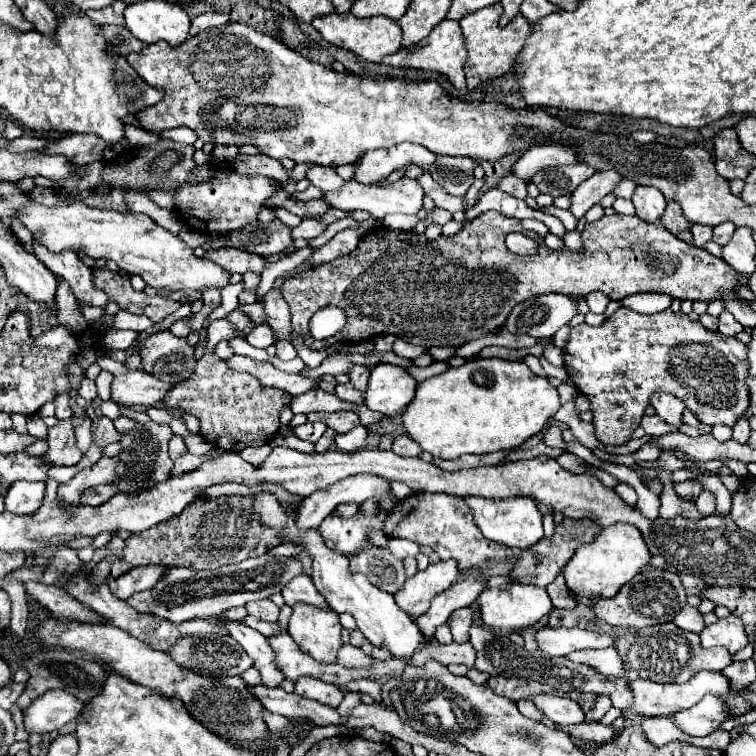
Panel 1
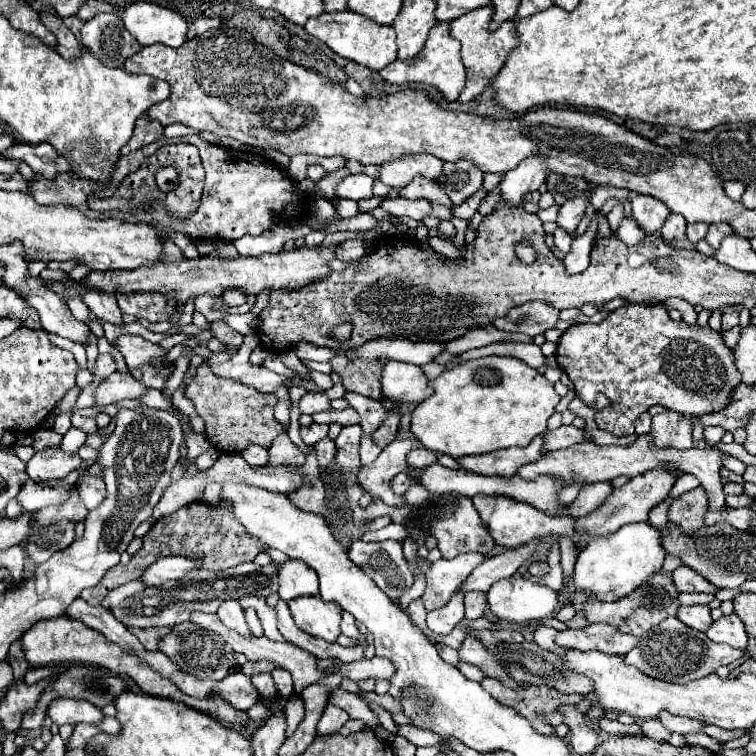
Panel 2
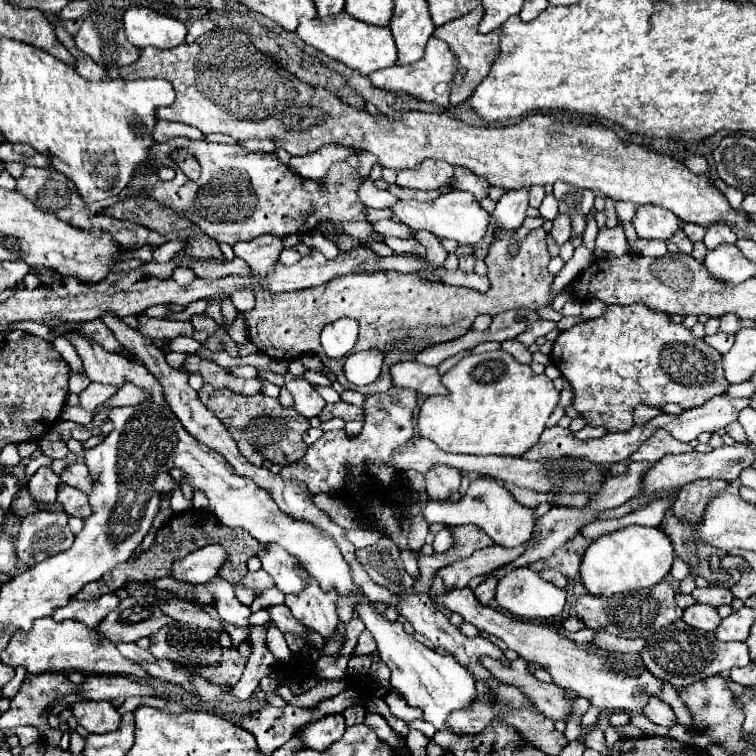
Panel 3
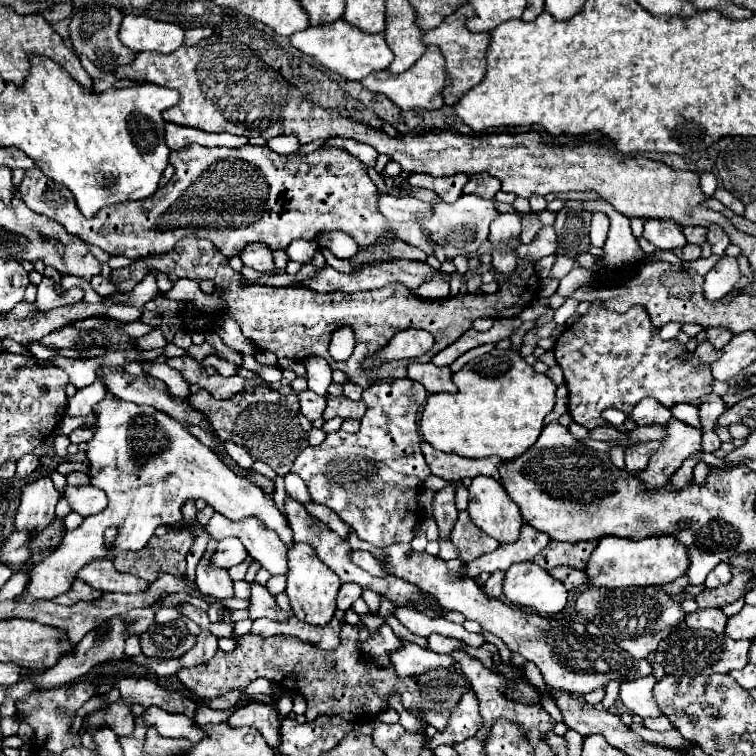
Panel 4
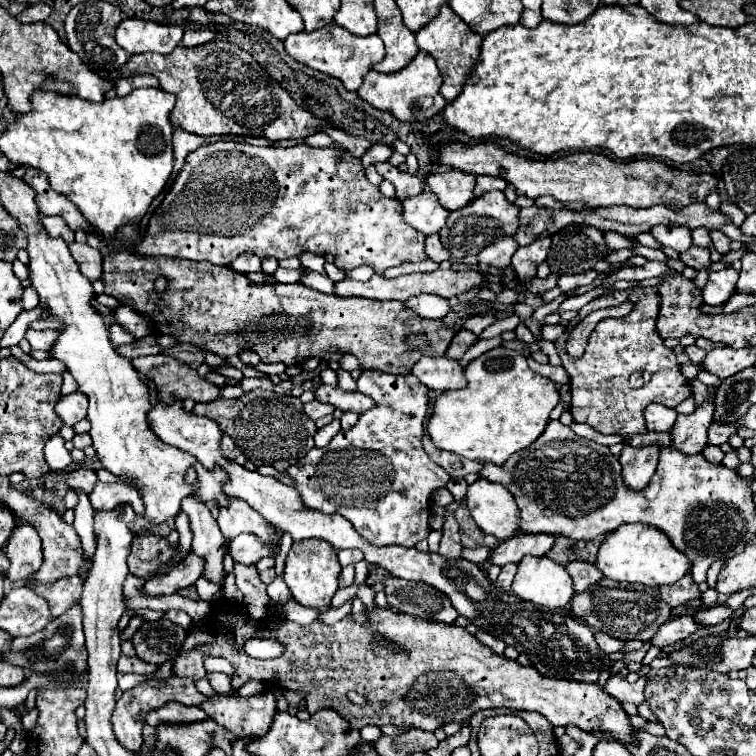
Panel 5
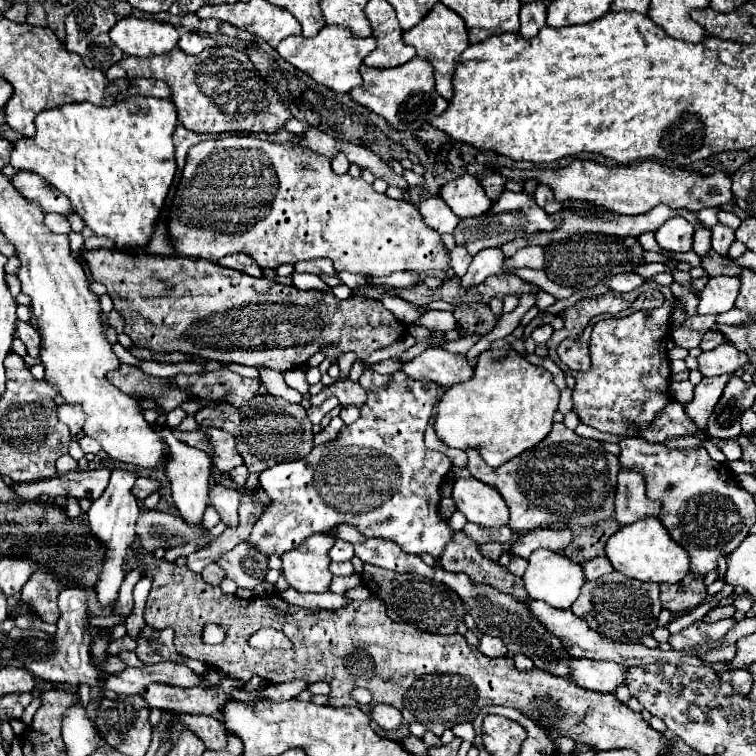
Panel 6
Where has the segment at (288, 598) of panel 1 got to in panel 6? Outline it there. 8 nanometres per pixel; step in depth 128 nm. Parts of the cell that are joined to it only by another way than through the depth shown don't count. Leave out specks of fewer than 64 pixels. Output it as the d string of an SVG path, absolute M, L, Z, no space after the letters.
M212 484L208 492L208 502L214 506L226 526L236 526L238 524L238 502L240 494L236 490L224 488L220 484Z

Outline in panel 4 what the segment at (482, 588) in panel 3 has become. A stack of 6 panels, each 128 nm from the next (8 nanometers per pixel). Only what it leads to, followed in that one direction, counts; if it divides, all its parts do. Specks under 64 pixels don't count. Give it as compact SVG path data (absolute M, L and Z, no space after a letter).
M494 572L488 582L484 584L484 592L490 596L490 598L500 598L502 596L502 584L504 584L504 572Z

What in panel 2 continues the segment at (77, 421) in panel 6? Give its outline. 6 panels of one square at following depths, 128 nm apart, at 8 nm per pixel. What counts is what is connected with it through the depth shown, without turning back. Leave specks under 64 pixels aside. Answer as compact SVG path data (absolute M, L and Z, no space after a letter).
M114 372L104 382L98 384L98 388L94 390L94 400L98 406L106 406L106 404L116 404L126 398L136 400L144 392L146 392L146 386L134 380L130 374Z

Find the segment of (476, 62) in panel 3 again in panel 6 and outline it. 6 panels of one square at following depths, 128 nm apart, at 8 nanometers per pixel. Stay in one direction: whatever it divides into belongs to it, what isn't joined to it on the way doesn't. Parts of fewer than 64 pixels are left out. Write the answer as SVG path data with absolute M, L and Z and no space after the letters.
M436 2L434 8L428 12L428 16L424 16L424 20L420 20L420 24L416 24L414 28L410 28L402 34L402 40L404 40L404 44L410 44L412 48L416 48L416 56L420 56L432 64L434 78L436 78L436 92L442 98L450 100L452 98L452 74L454 74L456 58L468 46L468 34L466 34L464 20L456 12L452 12L450 8L444 8L444 4Z

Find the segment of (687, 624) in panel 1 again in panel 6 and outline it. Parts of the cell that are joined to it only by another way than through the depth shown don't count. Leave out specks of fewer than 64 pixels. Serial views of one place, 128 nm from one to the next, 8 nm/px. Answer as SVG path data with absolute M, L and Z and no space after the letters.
M718 606L718 608L712 608L706 616L704 616L704 622L718 622L718 620L724 620L724 618L730 618L734 616L734 606Z

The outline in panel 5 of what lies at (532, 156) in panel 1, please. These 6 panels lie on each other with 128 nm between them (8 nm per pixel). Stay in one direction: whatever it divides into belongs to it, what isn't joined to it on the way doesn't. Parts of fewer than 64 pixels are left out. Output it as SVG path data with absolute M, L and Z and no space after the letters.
M500 238L498 242L482 248L482 252L478 254L478 268L480 272L488 272L490 266L498 268L498 270L506 270L510 268L510 258L516 252L518 244L514 238Z

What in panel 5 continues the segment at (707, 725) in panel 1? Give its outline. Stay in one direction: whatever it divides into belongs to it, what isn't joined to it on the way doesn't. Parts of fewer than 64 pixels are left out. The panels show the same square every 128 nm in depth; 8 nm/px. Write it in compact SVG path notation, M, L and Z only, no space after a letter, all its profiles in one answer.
M614 672L604 684L604 692L608 692L620 702L632 702L638 706L640 702L644 702L644 684L646 684L646 678L628 682L620 672Z

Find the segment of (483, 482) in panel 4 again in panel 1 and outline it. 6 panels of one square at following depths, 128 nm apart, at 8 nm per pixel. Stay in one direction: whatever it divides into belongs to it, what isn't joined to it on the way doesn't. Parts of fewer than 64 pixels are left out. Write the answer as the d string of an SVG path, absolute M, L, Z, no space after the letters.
M470 496L468 498L470 510L474 514L474 522L482 530L482 534L488 540L506 544L510 548L530 548L536 542L544 538L544 528L542 528L542 514L538 510L538 504L532 498L516 498L516 500L488 500L488 498L478 498Z

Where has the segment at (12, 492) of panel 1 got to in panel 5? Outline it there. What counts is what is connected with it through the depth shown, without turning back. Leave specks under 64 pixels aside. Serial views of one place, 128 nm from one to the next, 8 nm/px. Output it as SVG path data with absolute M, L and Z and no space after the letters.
M98 482L90 496L92 496L90 502L92 502L94 510L112 510L112 508L116 508L116 504L128 502L136 514L144 513L144 505L138 491L128 484Z

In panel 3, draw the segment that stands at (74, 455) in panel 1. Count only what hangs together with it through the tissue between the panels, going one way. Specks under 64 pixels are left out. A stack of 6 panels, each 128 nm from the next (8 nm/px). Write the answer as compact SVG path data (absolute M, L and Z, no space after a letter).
M42 466L28 482L28 492L38 504L56 502L56 488L60 486L60 476L52 472L52 468Z

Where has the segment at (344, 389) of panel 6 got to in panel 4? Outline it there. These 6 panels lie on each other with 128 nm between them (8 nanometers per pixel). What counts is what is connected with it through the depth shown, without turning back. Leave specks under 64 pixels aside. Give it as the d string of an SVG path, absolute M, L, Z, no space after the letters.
M328 396L328 406L324 410L324 418L332 420L334 416L342 416L342 418L362 418L366 412L366 402L354 402L346 396Z

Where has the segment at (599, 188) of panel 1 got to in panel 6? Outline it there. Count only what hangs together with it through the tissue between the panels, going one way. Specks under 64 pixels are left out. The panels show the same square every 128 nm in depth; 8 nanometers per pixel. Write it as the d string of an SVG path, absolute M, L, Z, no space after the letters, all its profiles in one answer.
M528 246L528 248L522 248L518 250L512 258L506 258L504 260L504 266L508 270L512 268L542 268L542 262L544 262L544 250L540 246Z

